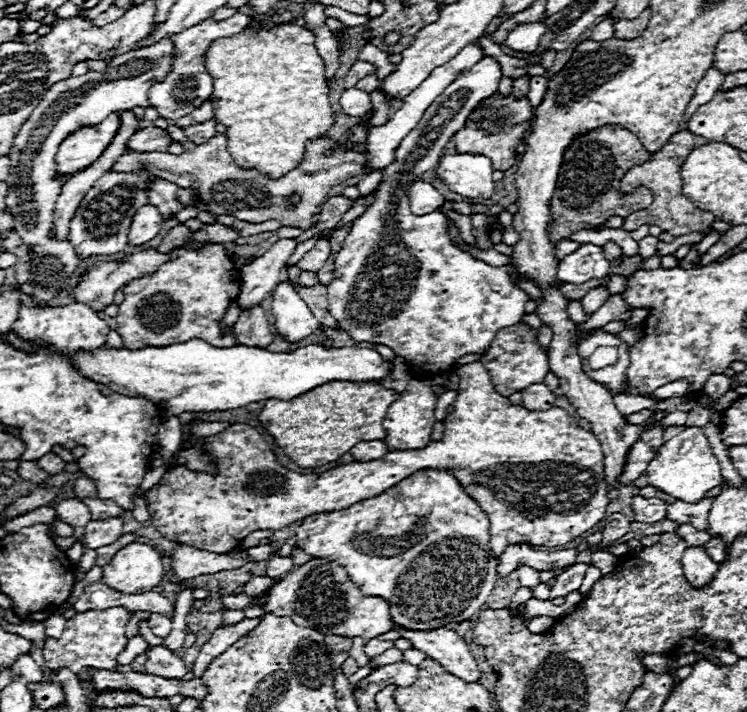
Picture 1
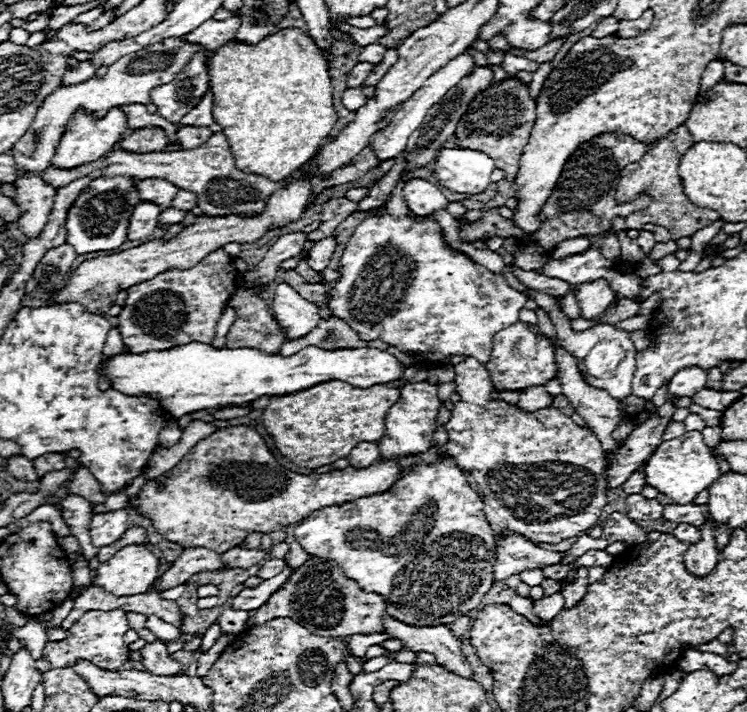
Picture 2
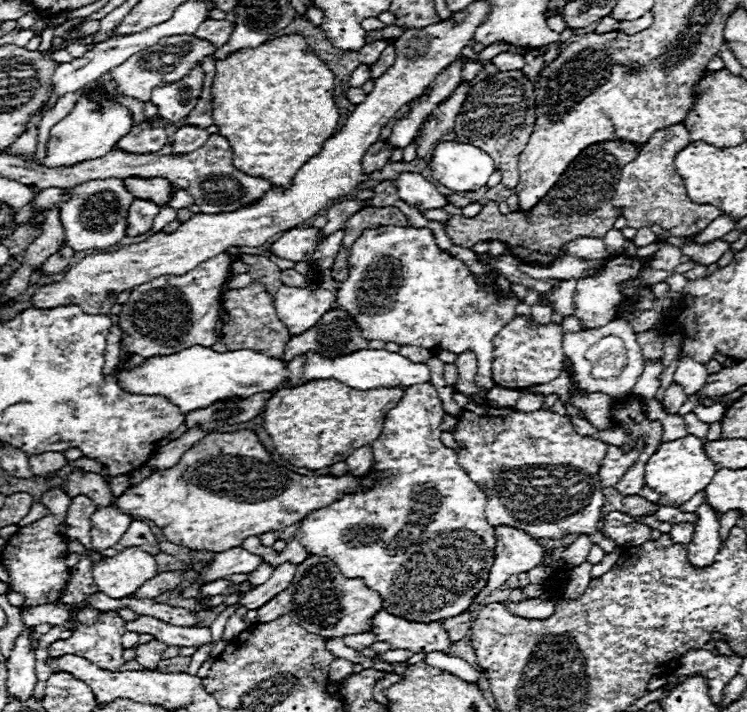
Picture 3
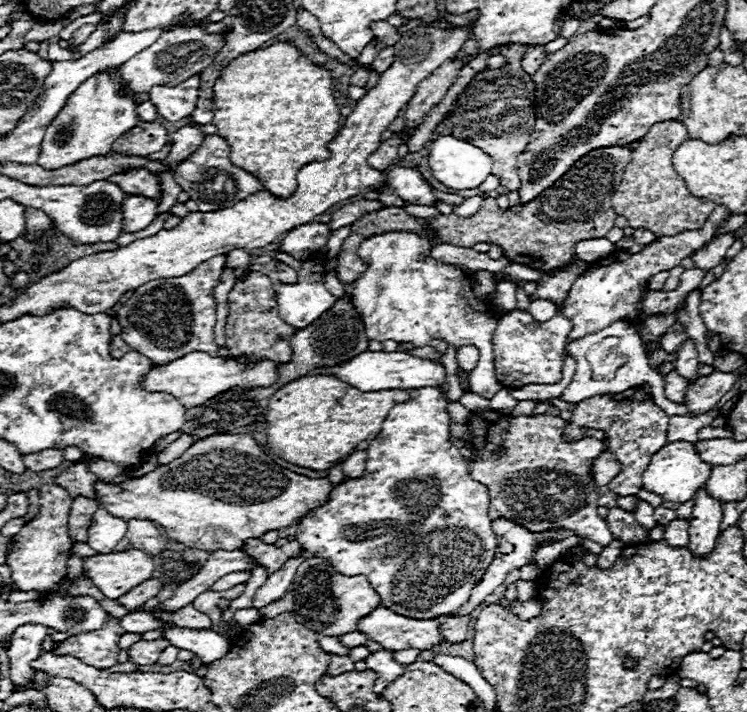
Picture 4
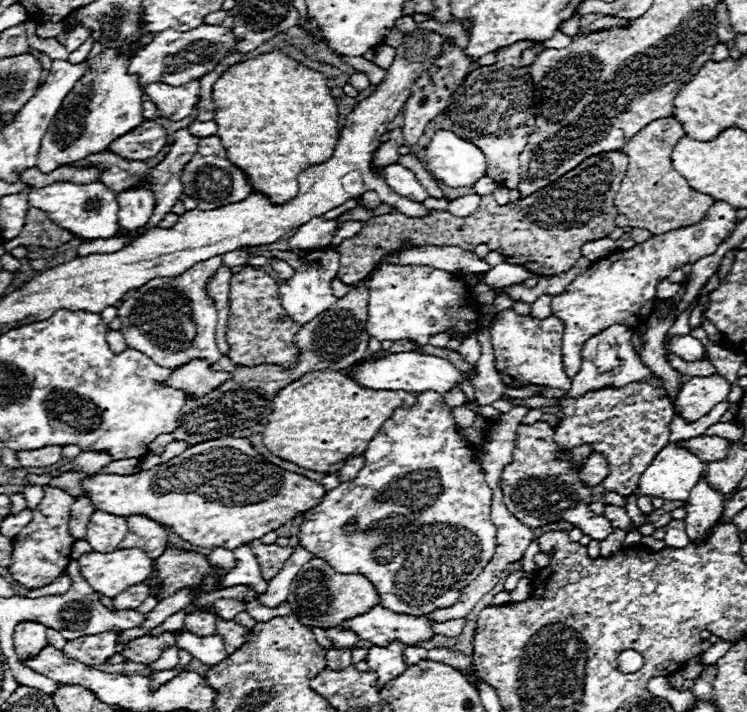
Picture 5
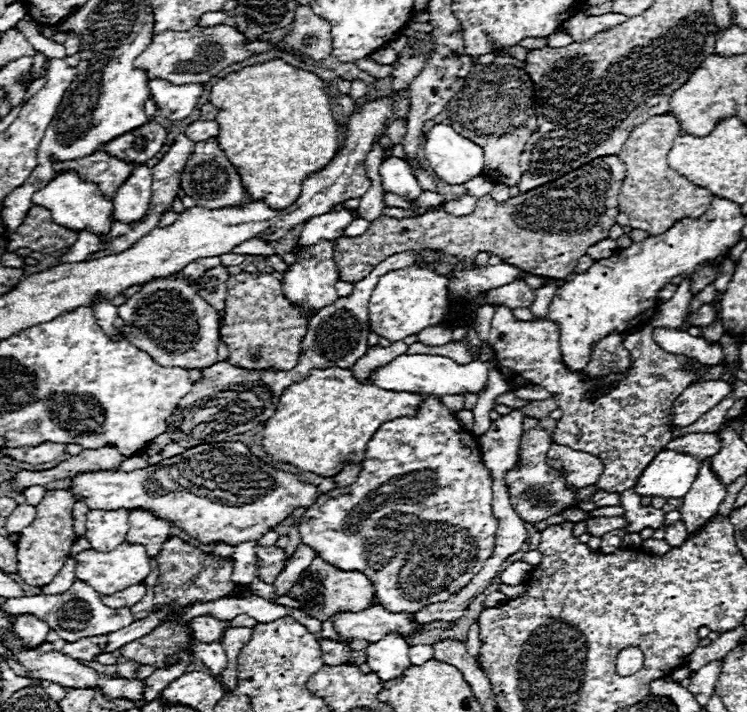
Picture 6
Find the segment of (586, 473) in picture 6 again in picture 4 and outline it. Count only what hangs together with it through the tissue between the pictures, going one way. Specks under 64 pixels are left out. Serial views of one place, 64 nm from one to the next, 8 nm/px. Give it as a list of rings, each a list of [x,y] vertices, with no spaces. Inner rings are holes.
[[[602,452],[602,456],[598,456],[598,460],[594,462],[594,466],[592,466],[592,474],[594,474],[594,478],[596,478],[596,482],[600,484],[600,486],[606,486],[606,484],[610,484],[610,480],[618,474],[622,470],[622,464],[614,458],[614,454],[612,452]]]

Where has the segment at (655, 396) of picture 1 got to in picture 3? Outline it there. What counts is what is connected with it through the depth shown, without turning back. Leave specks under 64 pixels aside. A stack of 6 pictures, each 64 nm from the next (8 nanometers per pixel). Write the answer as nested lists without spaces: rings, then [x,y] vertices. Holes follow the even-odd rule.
[[[684,358],[676,372],[674,372],[674,384],[682,386],[684,394],[686,396],[692,396],[696,394],[708,380],[708,372],[706,372],[706,366],[690,360],[690,358]]]

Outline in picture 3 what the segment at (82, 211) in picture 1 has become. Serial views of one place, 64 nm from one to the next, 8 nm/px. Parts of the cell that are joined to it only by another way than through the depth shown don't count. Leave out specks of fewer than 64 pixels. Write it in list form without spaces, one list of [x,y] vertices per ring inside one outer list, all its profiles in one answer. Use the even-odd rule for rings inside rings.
[[[120,178],[90,180],[86,184],[72,188],[66,196],[62,196],[62,188],[46,188],[36,198],[36,204],[44,210],[52,208],[54,204],[60,206],[60,220],[66,234],[66,246],[70,246],[76,252],[110,248],[118,244],[126,236],[126,216],[132,202],[134,196],[126,190],[124,180]]]

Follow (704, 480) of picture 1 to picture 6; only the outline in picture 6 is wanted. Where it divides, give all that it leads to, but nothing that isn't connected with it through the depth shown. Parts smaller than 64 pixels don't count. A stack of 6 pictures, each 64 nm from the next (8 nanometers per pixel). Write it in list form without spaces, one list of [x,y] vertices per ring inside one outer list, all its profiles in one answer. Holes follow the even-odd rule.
[[[662,450],[646,466],[634,490],[640,496],[660,496],[660,498],[684,498],[696,480],[702,462],[690,454],[676,450]]]

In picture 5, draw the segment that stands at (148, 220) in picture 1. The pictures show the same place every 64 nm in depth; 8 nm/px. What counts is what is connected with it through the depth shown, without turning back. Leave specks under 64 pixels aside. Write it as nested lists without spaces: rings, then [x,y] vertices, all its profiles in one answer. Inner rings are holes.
[[[140,186],[132,190],[124,190],[118,194],[118,220],[120,226],[128,232],[144,228],[154,212],[154,194]]]

